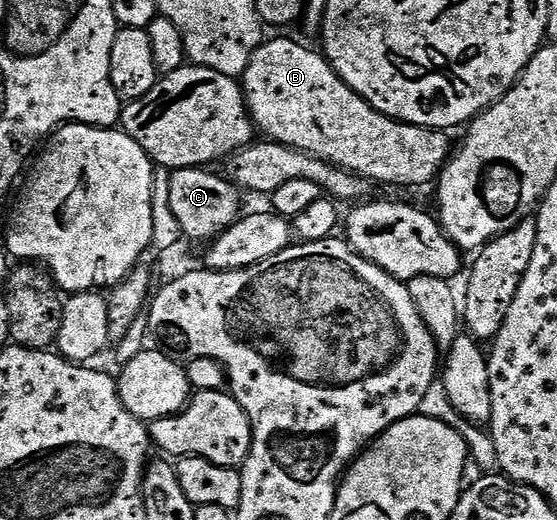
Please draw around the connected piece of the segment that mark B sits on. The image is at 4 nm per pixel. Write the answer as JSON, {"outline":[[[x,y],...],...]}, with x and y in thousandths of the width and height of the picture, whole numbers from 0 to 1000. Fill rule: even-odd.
{"outline":[[[492,75],[488,79],[476,77],[461,96],[458,96],[454,100],[454,104],[449,110],[449,121],[447,125],[442,129],[442,137],[438,140],[438,144],[434,146],[434,169],[436,175],[440,179],[440,183],[443,185],[443,202],[445,202],[445,210],[447,210],[447,217],[451,221],[451,227],[454,231],[456,240],[470,254],[470,250],[479,258],[476,260],[487,273],[496,273],[496,275],[503,275],[503,277],[510,277],[513,283],[528,283],[531,285],[535,290],[546,290],[546,292],[553,292],[557,298],[564,298],[564,300],[571,300],[575,302],[578,308],[589,308],[591,313],[596,315],[603,315],[607,321],[614,321],[618,323],[621,329],[628,329],[632,333],[636,333],[637,337],[645,337],[650,342],[657,342],[662,344],[662,348],[666,348],[668,352],[707,352],[711,356],[761,356],[768,350],[772,350],[772,354],[786,340],[786,337],[792,335],[792,327],[799,321],[803,310],[806,308],[806,302],[810,300],[811,294],[811,283],[810,283],[810,290],[808,290],[808,271],[806,267],[799,262],[803,260],[795,250],[790,248],[777,248],[777,246],[767,246],[767,244],[754,244],[754,242],[740,242],[736,237],[720,237],[711,229],[704,229],[698,227],[697,223],[682,217],[679,212],[675,212],[670,204],[666,204],[666,200],[662,196],[659,196],[657,190],[646,187],[645,181],[641,181],[636,173],[632,173],[632,165],[636,165],[636,160],[630,160],[628,165],[625,165],[623,160],[628,158],[628,152],[623,152],[621,158],[618,158],[618,150],[621,148],[621,144],[618,144],[614,150],[603,142],[603,138],[600,137],[600,131],[607,125],[607,121],[600,123],[600,127],[596,129],[592,119],[598,117],[600,113],[600,106],[594,106],[589,113],[585,113],[585,110],[576,102],[576,100],[564,100],[521,75]]]}

